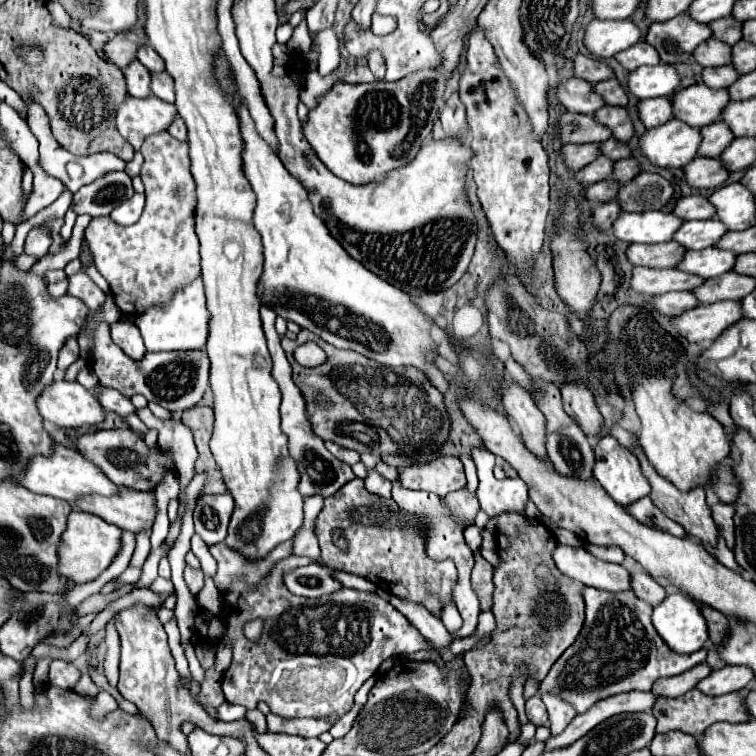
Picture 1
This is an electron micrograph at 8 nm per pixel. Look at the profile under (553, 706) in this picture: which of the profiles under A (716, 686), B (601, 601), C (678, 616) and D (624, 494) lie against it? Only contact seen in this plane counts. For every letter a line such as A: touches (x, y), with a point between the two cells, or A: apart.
A: apart
B: touches (561, 697)
C: apart
D: apart

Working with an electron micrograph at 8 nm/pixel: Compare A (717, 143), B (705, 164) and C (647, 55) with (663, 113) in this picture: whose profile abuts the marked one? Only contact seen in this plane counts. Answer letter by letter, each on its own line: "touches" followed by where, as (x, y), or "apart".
A: apart
B: apart
C: apart

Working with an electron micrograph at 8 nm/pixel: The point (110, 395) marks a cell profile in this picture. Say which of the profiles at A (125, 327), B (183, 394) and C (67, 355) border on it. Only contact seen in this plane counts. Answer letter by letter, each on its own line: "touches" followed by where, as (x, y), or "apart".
A: apart
B: touches (115, 389)
C: apart

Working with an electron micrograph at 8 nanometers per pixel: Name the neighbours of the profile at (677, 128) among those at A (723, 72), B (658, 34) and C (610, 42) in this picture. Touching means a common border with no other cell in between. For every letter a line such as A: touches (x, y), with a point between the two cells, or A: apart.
A: apart
B: apart
C: apart

